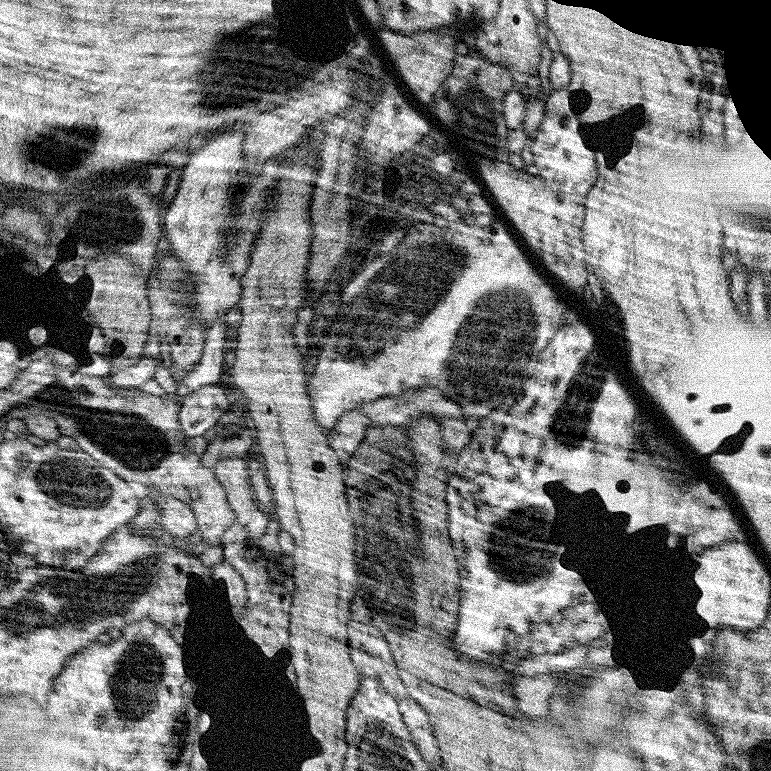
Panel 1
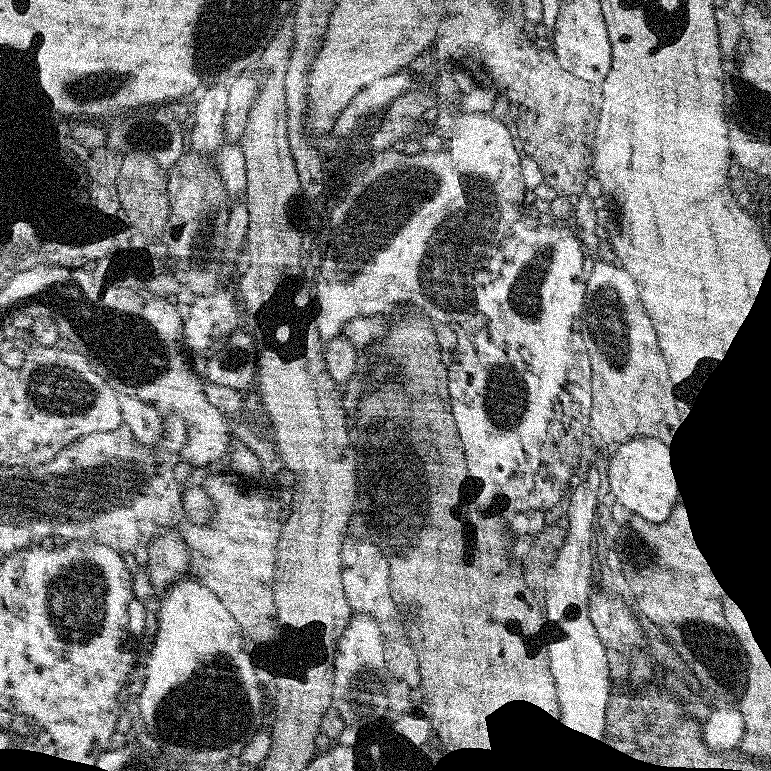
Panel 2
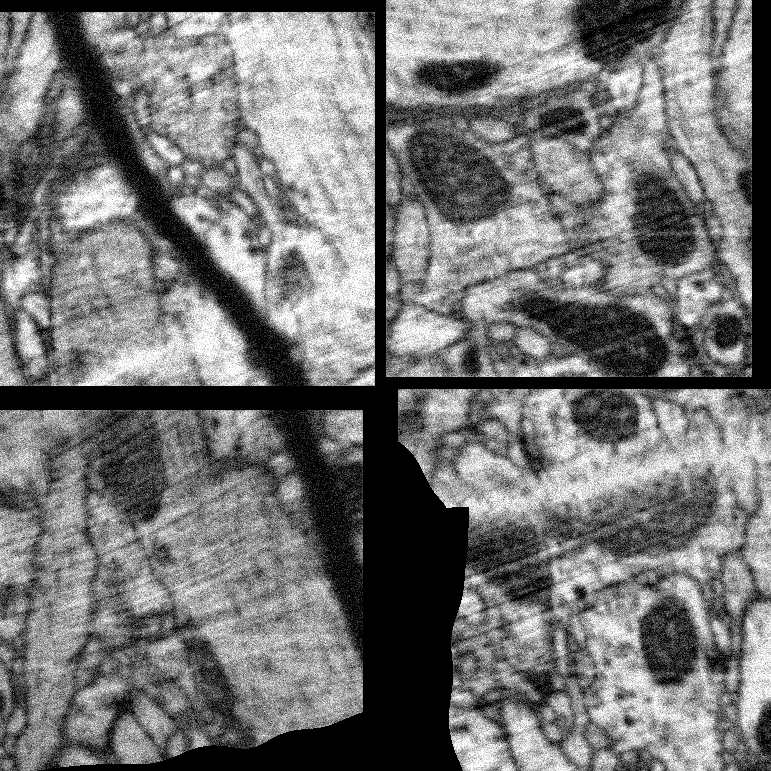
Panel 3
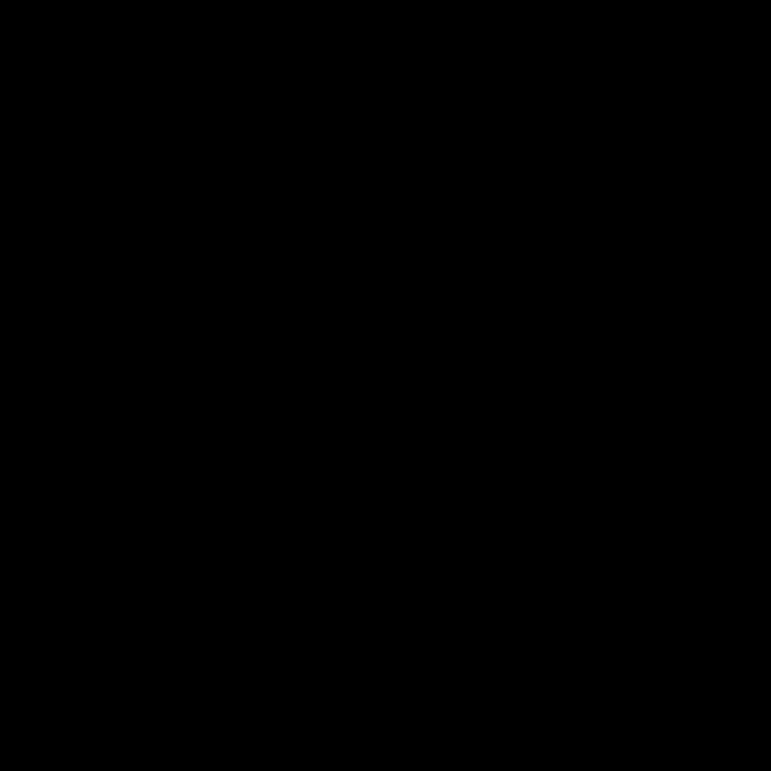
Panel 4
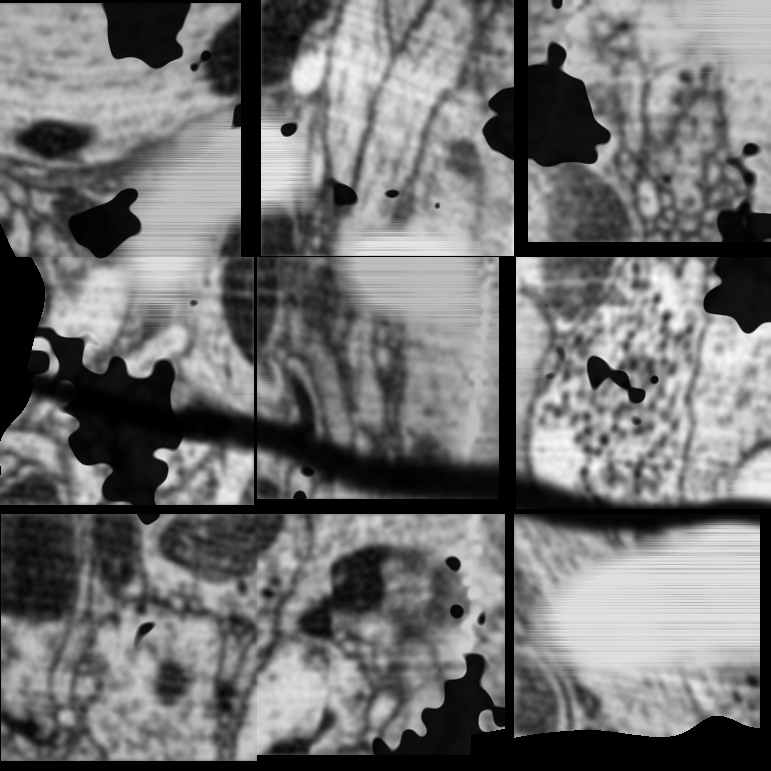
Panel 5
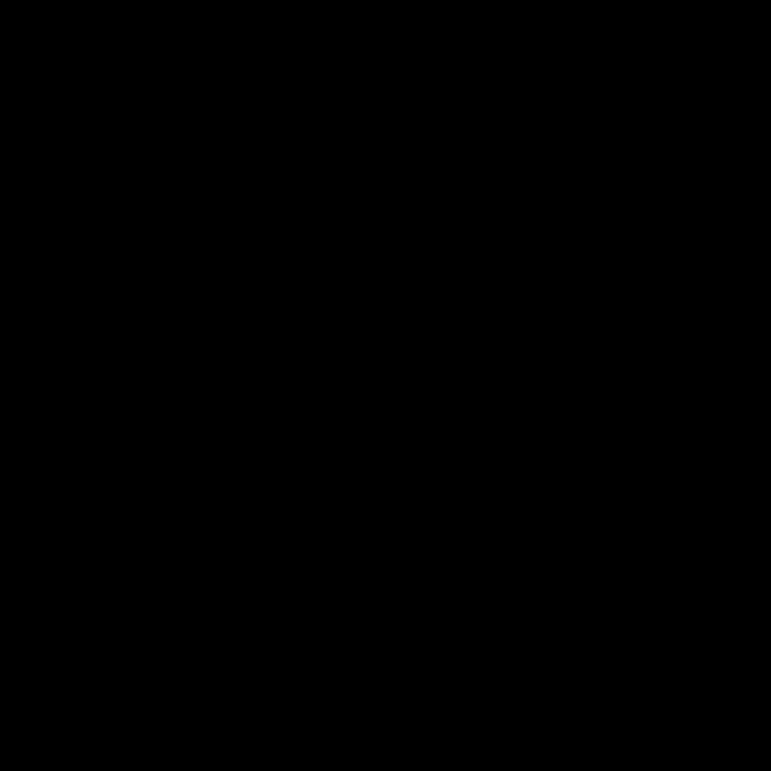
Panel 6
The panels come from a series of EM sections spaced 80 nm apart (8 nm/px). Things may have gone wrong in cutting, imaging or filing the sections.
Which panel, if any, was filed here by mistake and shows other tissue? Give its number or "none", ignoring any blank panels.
none

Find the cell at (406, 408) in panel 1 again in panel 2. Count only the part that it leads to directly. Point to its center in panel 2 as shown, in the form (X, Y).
(362, 330)

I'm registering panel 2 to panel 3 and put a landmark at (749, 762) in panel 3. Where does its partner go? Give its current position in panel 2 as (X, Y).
(142, 746)

